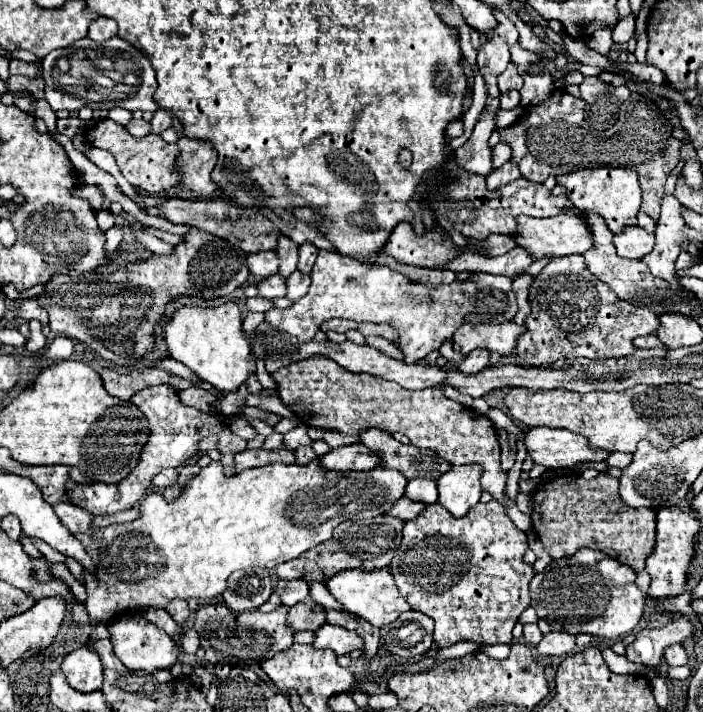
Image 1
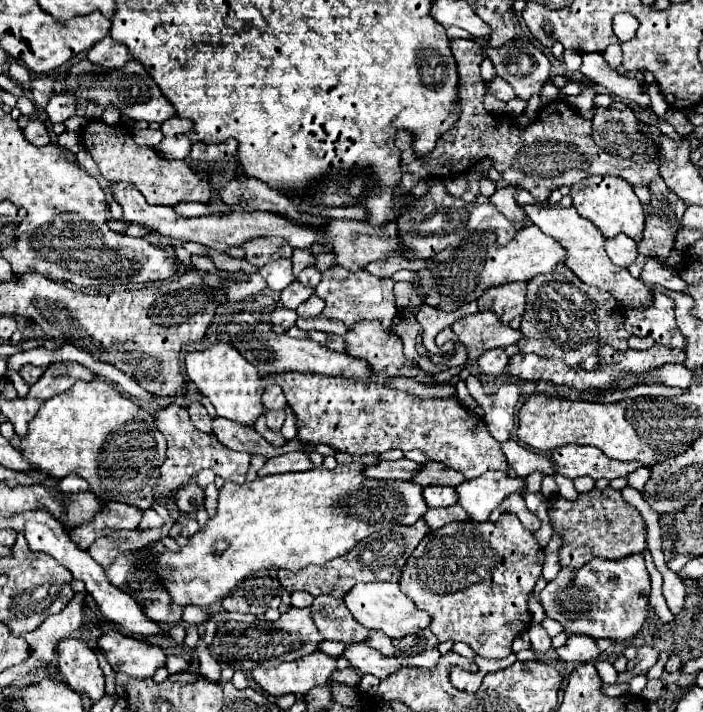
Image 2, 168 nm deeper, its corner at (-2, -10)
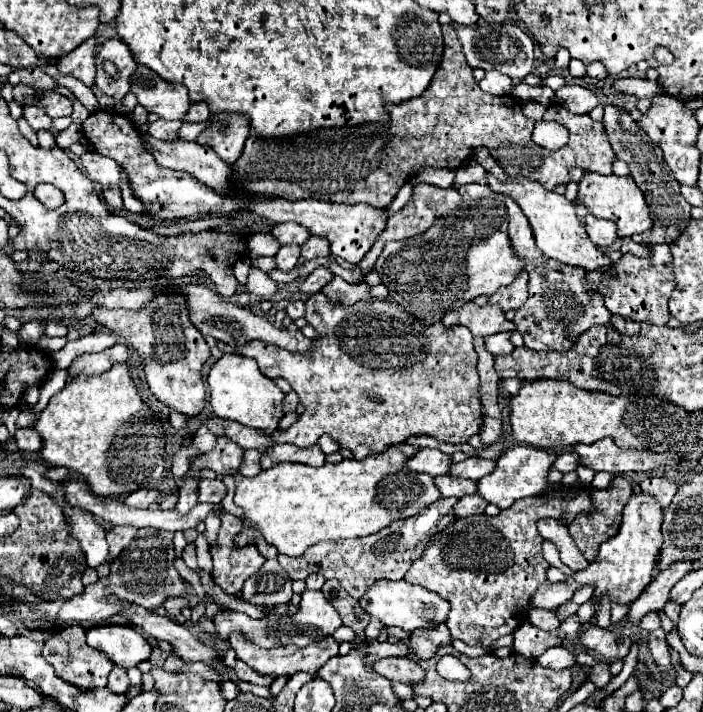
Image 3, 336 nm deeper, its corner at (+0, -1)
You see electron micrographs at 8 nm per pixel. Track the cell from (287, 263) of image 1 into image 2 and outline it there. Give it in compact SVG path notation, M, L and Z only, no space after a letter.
M294 249L294 253L292 253L292 265L294 265L294 267L292 267L294 277L298 277L302 269L314 265L314 255L312 255L312 251L310 251L310 249Z

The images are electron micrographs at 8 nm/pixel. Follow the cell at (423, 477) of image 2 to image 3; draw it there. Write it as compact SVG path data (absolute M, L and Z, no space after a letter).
M468 458L464 462L458 462L450 468L452 476L460 476L460 478L472 478L472 480L480 480L484 476L488 476L492 470L496 468L496 460L486 460L486 458Z

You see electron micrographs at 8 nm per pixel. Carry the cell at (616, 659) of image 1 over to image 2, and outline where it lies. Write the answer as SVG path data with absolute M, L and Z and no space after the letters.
M596 661L596 671L606 685L616 685L618 683L618 671L614 669L614 665L610 661Z

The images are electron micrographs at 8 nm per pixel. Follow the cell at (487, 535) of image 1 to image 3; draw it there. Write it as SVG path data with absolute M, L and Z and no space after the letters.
M560 486L550 494L522 498L498 516L458 518L442 534L432 538L428 550L410 566L404 580L420 584L446 598L452 604L446 626L452 638L470 646L490 648L498 638L512 634L524 620L532 594L546 580L550 564L542 556L542 538L536 522L540 518L562 518L566 526L578 514L592 514L592 486L578 486L578 494L570 486Z

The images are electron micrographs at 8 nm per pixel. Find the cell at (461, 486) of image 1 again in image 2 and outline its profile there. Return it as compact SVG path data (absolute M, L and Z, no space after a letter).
M486 471L484 475L456 487L458 505L466 509L470 521L486 521L506 495L520 493L524 487L526 483L520 477L510 477L502 471Z

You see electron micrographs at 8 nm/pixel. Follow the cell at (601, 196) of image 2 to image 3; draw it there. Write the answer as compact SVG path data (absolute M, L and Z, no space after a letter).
M586 172L578 186L580 186L578 198L584 202L584 206L596 218L606 218L606 220L616 222L620 238L632 236L632 234L638 234L638 232L646 232L646 230L652 228L648 204L644 202L644 194L636 186L632 176L614 176L614 174L600 176L600 174L594 174L594 172Z

